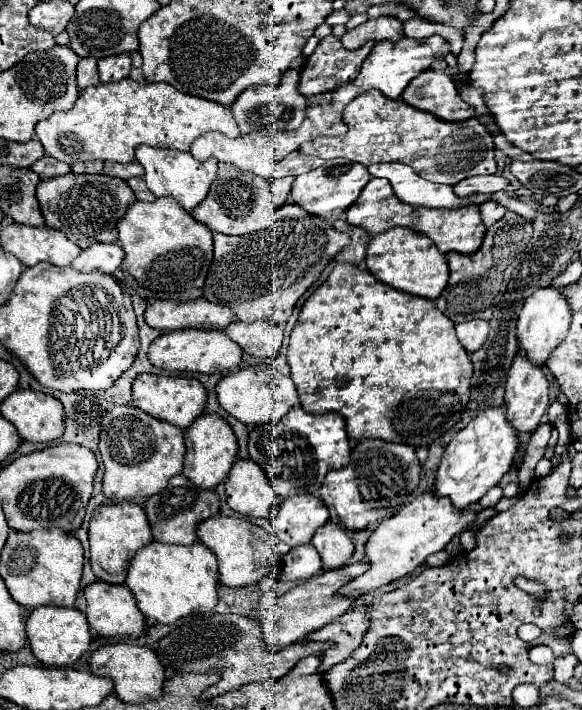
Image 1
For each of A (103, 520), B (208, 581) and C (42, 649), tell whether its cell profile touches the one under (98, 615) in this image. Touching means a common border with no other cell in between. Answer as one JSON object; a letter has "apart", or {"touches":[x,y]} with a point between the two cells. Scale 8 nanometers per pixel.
{"A":{"touches":[109,583]},"B":{"touches":[135,600]},"C":{"touches":[87,622]}}

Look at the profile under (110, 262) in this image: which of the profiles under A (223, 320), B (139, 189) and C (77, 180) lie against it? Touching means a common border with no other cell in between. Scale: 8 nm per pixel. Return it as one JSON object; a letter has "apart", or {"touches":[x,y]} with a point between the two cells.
{"A":"apart","B":"apart","C":{"touches":[98,242]}}

